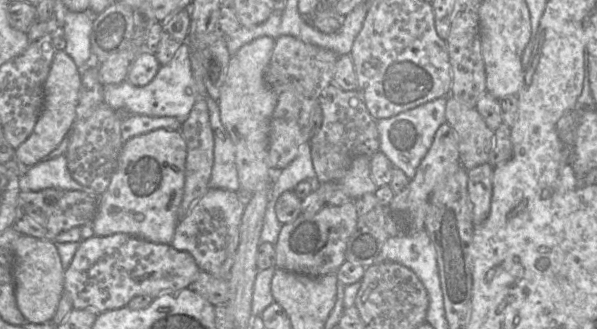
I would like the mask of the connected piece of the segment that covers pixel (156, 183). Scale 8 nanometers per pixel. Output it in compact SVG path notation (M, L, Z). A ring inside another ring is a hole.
M159 128L124 142L110 184L98 198L97 213L91 223L94 234L109 236L123 233L154 243L171 244L179 222L178 209L184 192L186 157L186 142L179 131Z

